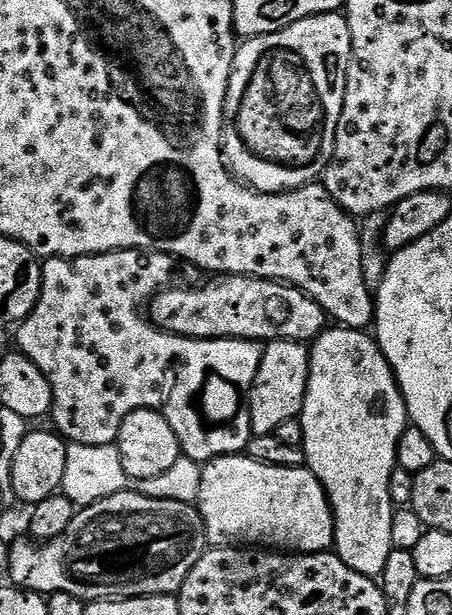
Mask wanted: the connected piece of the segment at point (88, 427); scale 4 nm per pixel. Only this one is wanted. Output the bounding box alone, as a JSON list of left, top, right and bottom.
[17,251,264,465]

